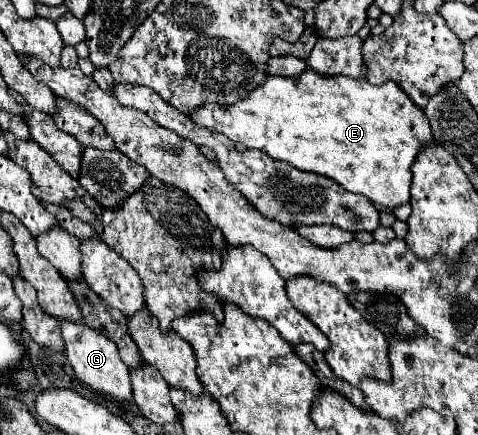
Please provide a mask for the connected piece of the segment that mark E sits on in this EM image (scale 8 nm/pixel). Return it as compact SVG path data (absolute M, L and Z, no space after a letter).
M305 69L297 79L269 75L267 81L251 91L247 99L231 107L221 107L217 103L203 105L191 115L191 119L197 125L227 135L233 143L243 143L247 149L261 149L275 159L301 167L303 171L327 175L347 191L365 195L373 203L389 209L411 201L411 165L423 147L435 145L429 119L425 119L423 109L417 107L405 91L397 87L397 83L387 81L377 87L365 79L349 79L345 75L323 77L313 69Z

